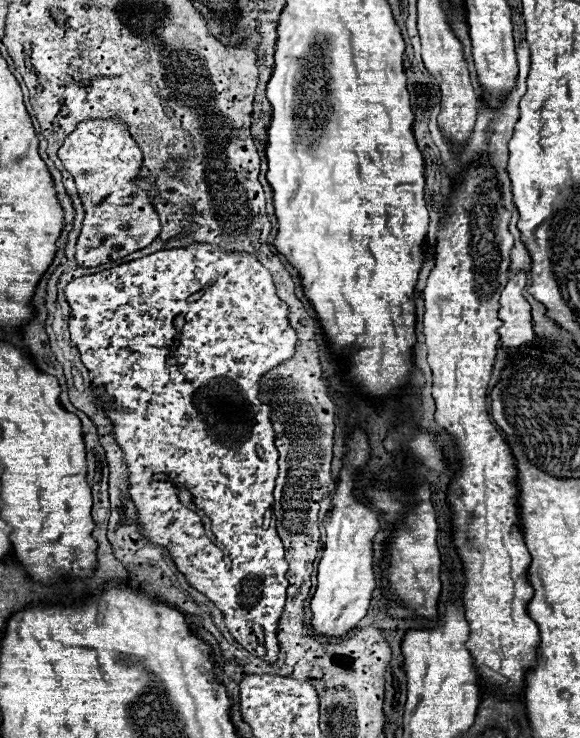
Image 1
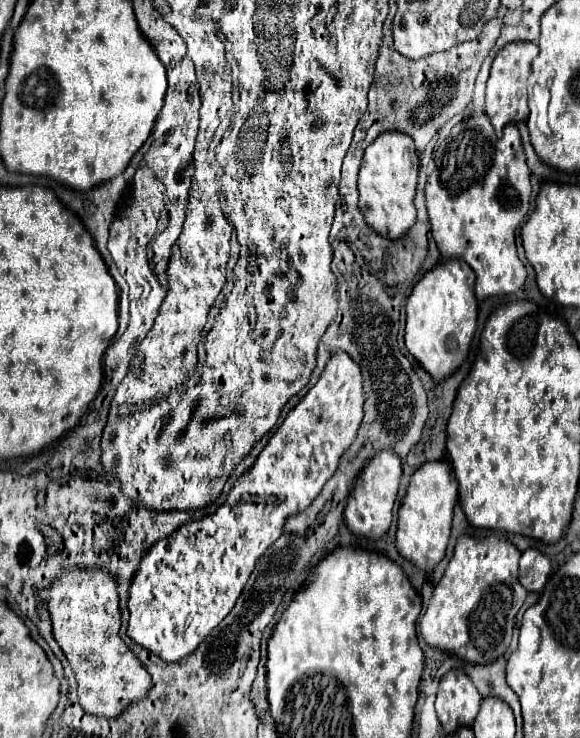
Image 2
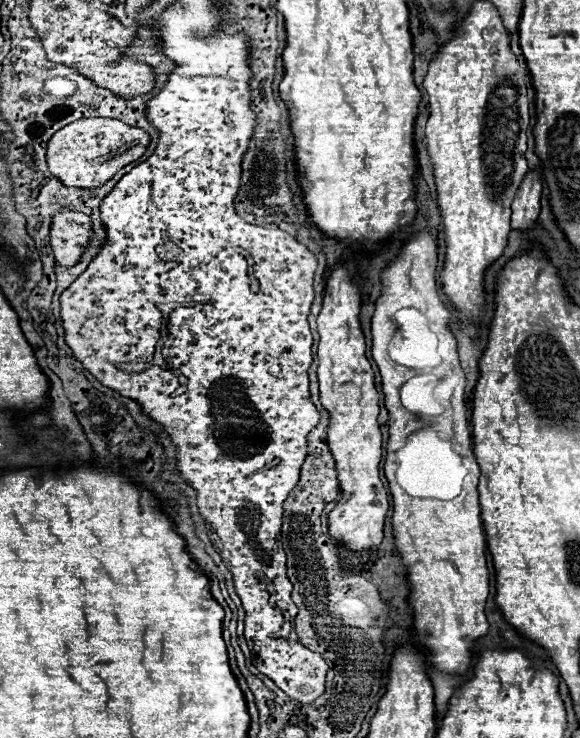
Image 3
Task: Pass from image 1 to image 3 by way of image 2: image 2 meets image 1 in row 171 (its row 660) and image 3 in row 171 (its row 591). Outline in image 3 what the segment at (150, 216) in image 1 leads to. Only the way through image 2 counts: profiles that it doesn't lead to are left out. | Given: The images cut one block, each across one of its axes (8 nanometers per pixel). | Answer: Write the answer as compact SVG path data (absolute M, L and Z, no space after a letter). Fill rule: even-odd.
M82 118L64 126L48 140L48 170L54 174L64 186L76 188L98 188L108 182L120 168L140 158L150 144L150 136L142 128L128 128L114 118ZM126 146L126 148L122 148ZM130 148L130 150L128 150ZM136 148L136 156L134 156ZM108 158L108 160L96 160Z

